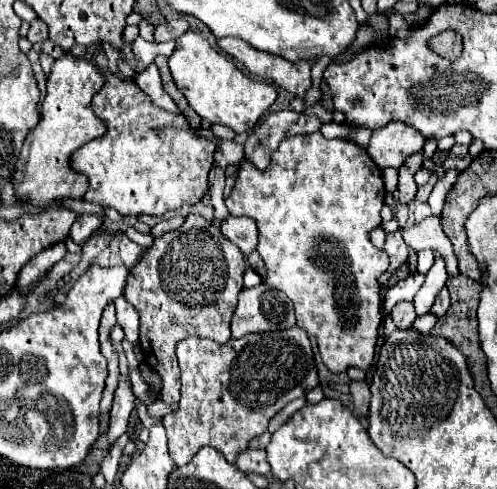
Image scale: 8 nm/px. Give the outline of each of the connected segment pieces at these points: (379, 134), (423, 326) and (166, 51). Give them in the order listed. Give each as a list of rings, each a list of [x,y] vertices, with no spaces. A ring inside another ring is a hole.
[[[388,122],[372,132],[368,154],[380,168],[400,168],[402,162],[410,154],[420,152],[422,146],[424,138],[414,128],[402,122]]]
[[[424,314],[424,316],[418,316],[418,318],[414,320],[414,324],[410,326],[410,330],[418,332],[418,334],[428,334],[428,332],[434,328],[434,324],[436,324],[436,316]]]
[[[140,36],[132,42],[132,52],[134,52],[134,54],[136,54],[144,64],[148,64],[148,66],[154,62],[154,58],[156,58],[158,54],[170,56],[172,50],[174,50],[174,42],[156,44],[156,42],[148,42],[148,40],[140,38]]]

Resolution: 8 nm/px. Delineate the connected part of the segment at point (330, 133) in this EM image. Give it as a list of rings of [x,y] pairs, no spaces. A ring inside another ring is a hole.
[[[328,122],[328,124],[322,124],[320,132],[324,138],[348,138],[350,140],[350,126],[348,124]]]

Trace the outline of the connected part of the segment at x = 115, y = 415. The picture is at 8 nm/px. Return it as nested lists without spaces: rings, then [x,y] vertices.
[[[120,378],[118,390],[114,394],[114,404],[110,410],[110,426],[108,426],[108,446],[112,448],[122,432],[128,428],[128,416],[134,408],[136,396],[132,394],[132,384],[126,378]]]

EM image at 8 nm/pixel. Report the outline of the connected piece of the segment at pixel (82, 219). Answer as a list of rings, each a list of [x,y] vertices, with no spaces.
[[[80,214],[70,228],[70,236],[78,244],[84,244],[102,226],[102,222],[104,222],[104,218],[98,214]]]

